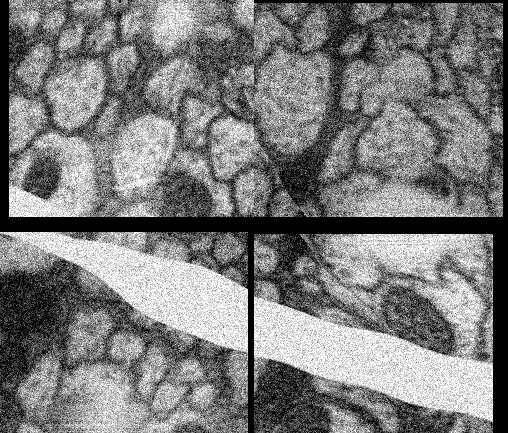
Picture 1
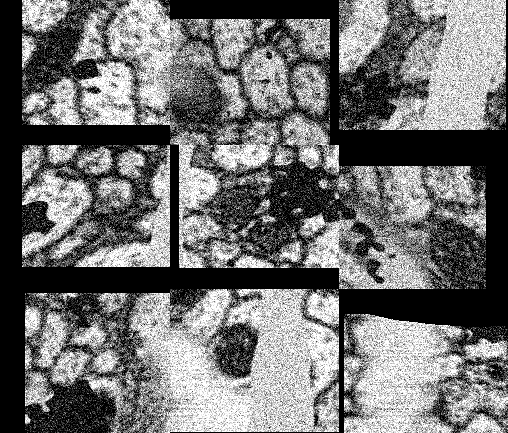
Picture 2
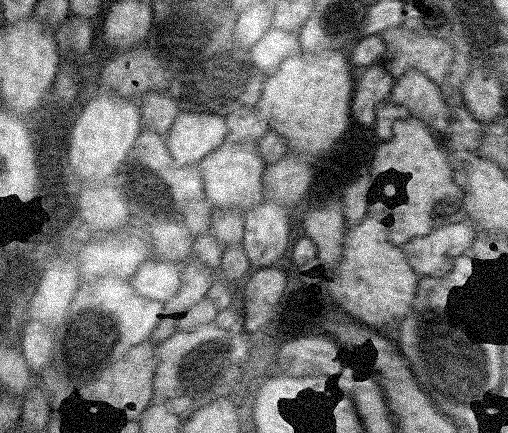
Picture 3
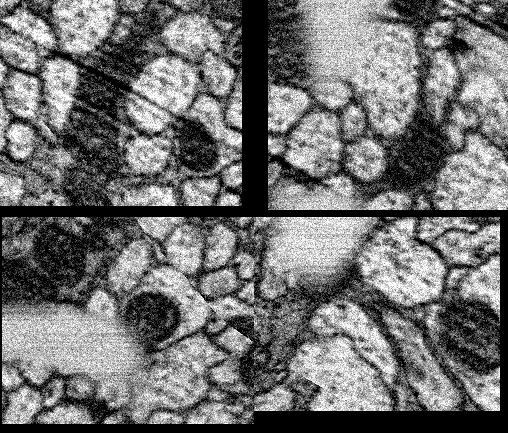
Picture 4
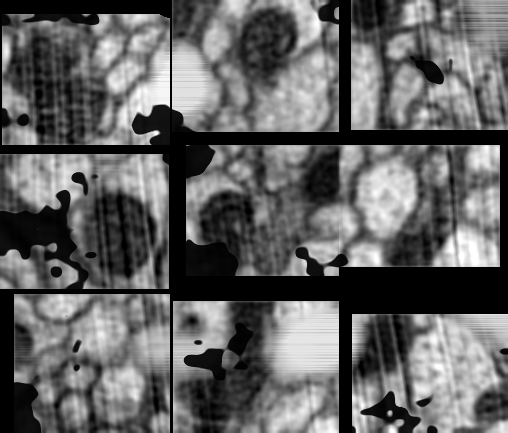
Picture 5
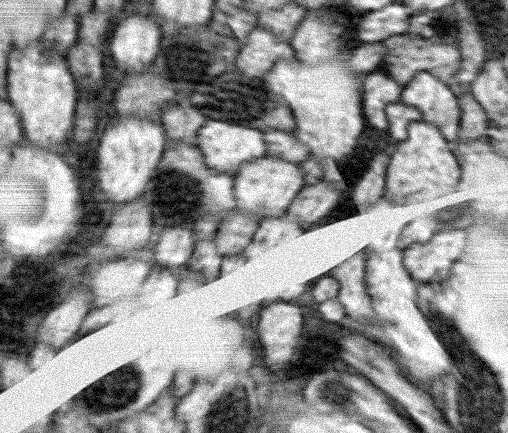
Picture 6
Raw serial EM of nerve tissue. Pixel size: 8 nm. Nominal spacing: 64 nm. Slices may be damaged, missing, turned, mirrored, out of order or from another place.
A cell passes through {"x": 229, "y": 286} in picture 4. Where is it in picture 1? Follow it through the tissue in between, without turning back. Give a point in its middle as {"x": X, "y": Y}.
{"x": 168, "y": 397}

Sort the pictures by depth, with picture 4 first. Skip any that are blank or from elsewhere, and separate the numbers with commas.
4, 5, 3, 6, 2, 1

